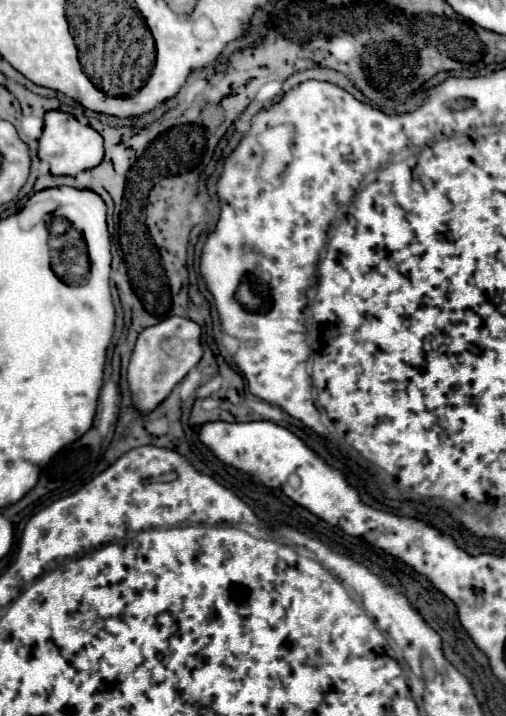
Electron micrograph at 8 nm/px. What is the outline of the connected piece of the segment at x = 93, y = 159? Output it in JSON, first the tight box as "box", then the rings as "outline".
{"box":[39,113,103,175],"outline":[[[45,113],[45,129],[39,139],[39,157],[49,161],[53,175],[77,175],[85,169],[93,169],[103,161],[103,155],[103,137],[93,127],[79,123],[71,113]]]}

